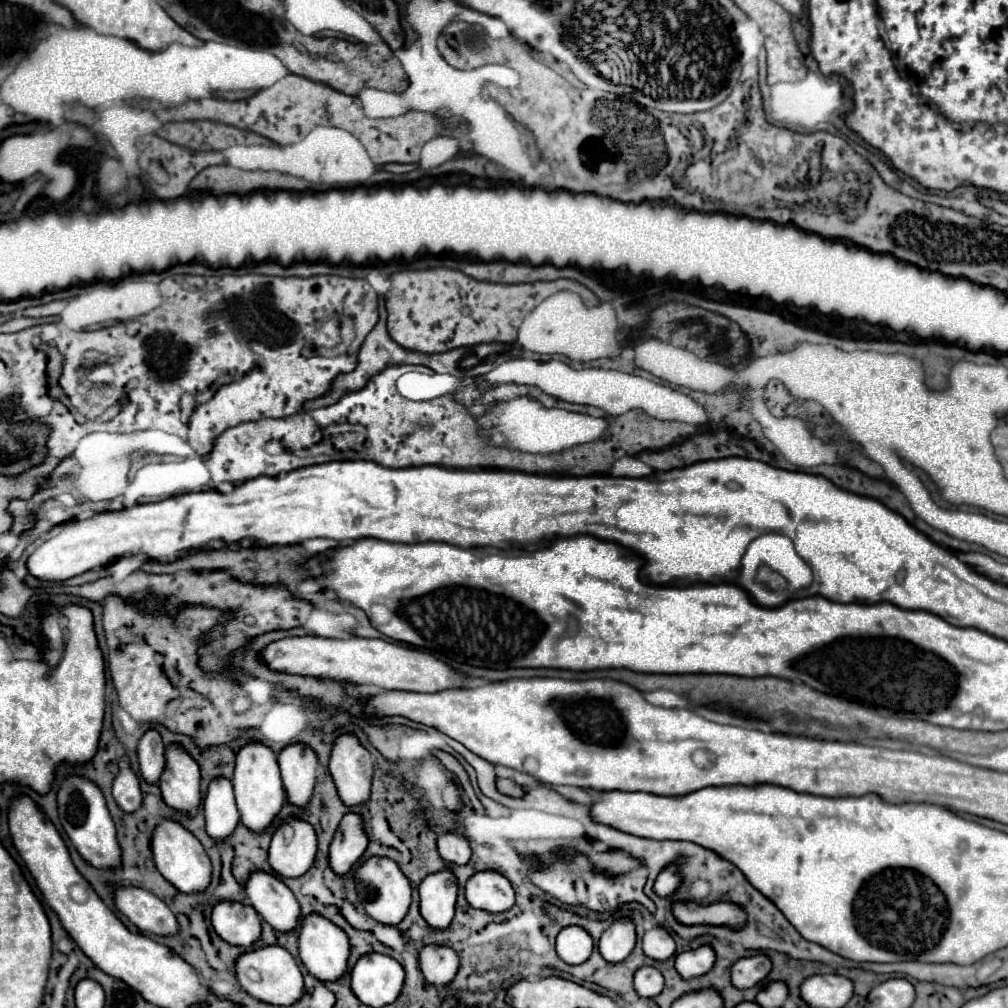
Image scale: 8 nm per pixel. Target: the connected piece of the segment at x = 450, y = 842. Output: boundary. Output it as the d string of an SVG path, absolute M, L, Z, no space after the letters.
M443 834L443 836L439 836L437 846L439 846L439 856L441 856L445 862L453 862L453 864L463 866L463 864L467 864L469 858L471 858L469 842L467 842L463 836Z

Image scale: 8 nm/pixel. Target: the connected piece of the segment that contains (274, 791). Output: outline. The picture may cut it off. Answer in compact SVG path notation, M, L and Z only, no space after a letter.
M247 744L245 748L241 748L235 762L233 786L237 808L241 812L241 824L245 824L251 832L263 832L275 820L285 802L285 790L275 752L263 744Z

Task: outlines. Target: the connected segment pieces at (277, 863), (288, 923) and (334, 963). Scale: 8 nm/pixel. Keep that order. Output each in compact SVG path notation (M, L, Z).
M303 820L283 822L269 846L269 864L279 876L297 878L303 876L315 862L317 836L311 824Z
M251 872L245 894L257 914L277 932L291 932L301 918L301 908L293 892L277 878L265 872Z
M311 914L303 920L301 934L299 934L299 956L305 964L305 968L309 970L309 974L313 974L317 980L321 980L321 982L339 980L347 970L349 954L351 954L349 938L339 926L335 926L333 922L329 922L327 918L323 918L319 914Z

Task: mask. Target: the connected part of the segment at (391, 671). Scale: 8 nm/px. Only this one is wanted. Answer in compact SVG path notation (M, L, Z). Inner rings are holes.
M289 636L267 644L259 652L259 660L265 662L271 670L283 674L315 676L323 680L349 682L361 686L373 684L383 690L439 692L445 688L461 688L461 682L467 680L465 674L455 672L429 652L417 648L405 648L403 644L393 644L375 638L357 638L357 636L351 636L347 640L321 638L321 636Z

